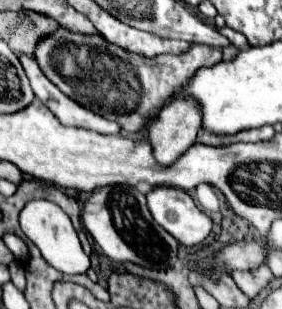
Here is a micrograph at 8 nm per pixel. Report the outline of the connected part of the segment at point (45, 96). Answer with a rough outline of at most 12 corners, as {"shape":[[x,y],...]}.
{"shape":[[19,54],[35,96],[63,122],[117,134],[109,122],[67,98],[41,74],[33,56]]}

